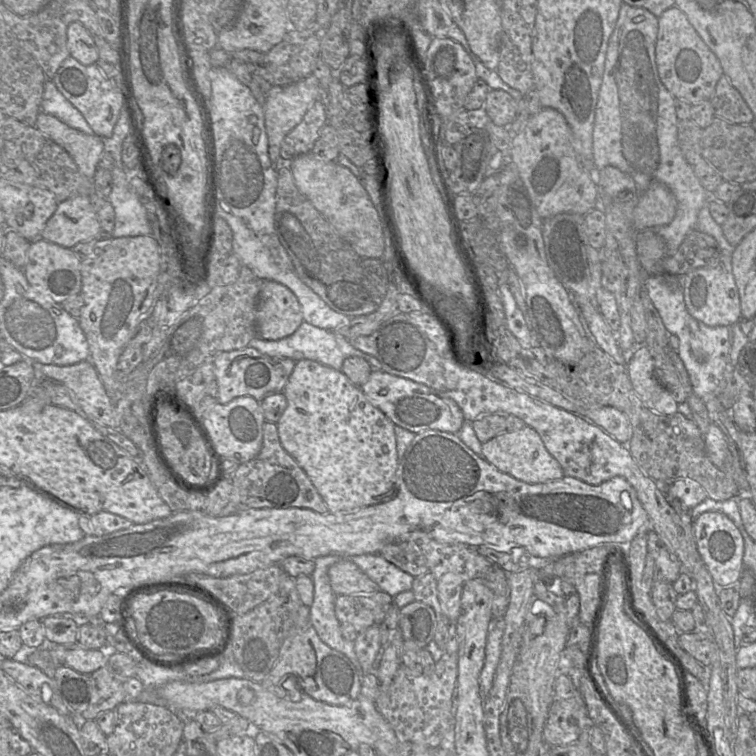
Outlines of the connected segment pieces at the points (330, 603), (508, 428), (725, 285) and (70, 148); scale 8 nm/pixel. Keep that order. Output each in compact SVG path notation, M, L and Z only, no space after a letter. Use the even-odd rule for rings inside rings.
M327 555L315 559L315 570L311 575L314 584L314 600L310 609L310 622L321 640L329 647L343 653L349 658L356 669L362 672L354 649L354 643L344 639L341 633L341 623L335 615L335 598L328 569L339 562L343 556Z
M505 412L480 417L471 422L471 425L481 443L485 443L499 434L513 432L526 426L522 419Z
M720 253L705 267L692 270L681 278L687 311L696 320L710 327L732 327L740 322L742 319L741 303L733 274L732 255Z
M43 111L37 117L36 128L64 148L74 159L82 174L93 180L105 151L102 137L72 128L59 118Z

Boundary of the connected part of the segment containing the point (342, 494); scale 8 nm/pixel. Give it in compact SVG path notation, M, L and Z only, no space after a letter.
M309 359L296 361L292 373L282 391L287 406L276 423L284 450L305 471L321 495L329 513L340 513L353 509L387 502L398 493L395 424L373 406L360 387L353 384L340 370Z

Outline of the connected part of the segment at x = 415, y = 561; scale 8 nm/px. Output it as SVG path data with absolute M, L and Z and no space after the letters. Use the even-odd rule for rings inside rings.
M415 541L388 543L379 551L378 555L414 578L428 572L424 554L419 543Z

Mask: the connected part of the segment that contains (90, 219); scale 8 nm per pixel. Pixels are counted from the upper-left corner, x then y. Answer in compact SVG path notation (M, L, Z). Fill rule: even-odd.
M75 195L59 202L40 238L65 248L74 247L102 231L89 195Z

